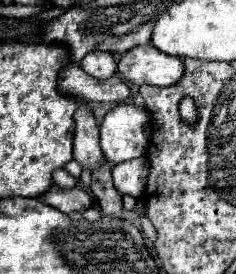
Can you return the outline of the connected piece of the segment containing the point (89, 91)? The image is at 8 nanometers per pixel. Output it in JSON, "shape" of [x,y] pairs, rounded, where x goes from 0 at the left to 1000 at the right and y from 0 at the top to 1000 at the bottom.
{"shape":[[[284,234],[258,255],[250,328],[275,328],[275,343],[326,350],[360,372],[513,380],[513,372],[555,365],[547,314],[496,270],[479,285],[419,292],[419,285],[360,270],[335,234]]]}

